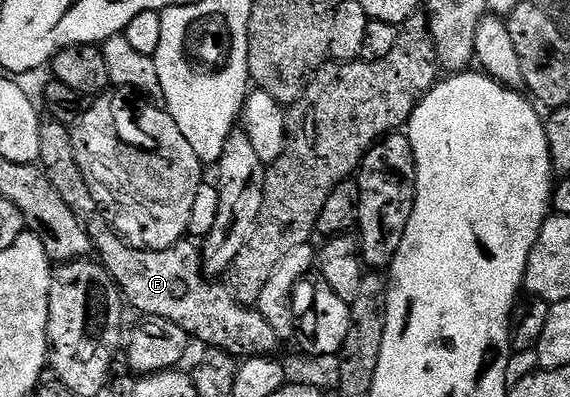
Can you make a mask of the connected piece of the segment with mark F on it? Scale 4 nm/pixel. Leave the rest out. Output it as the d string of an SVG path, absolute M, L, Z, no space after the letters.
M48 115L42 116L39 151L40 167L45 170L55 191L63 197L63 202L69 204L71 211L83 219L84 229L89 233L96 256L113 277L121 290L124 304L130 310L138 309L145 317L171 319L171 323L179 323L179 327L183 327L183 331L187 331L194 342L202 341L202 346L222 349L238 359L268 357L277 353L279 338L271 323L267 323L267 319L263 319L256 308L242 305L228 284L214 283L206 278L202 250L198 246L196 249L192 240L182 239L163 251L133 249L125 244L106 214L105 218L103 214L89 209L94 190L77 165L70 126Z

